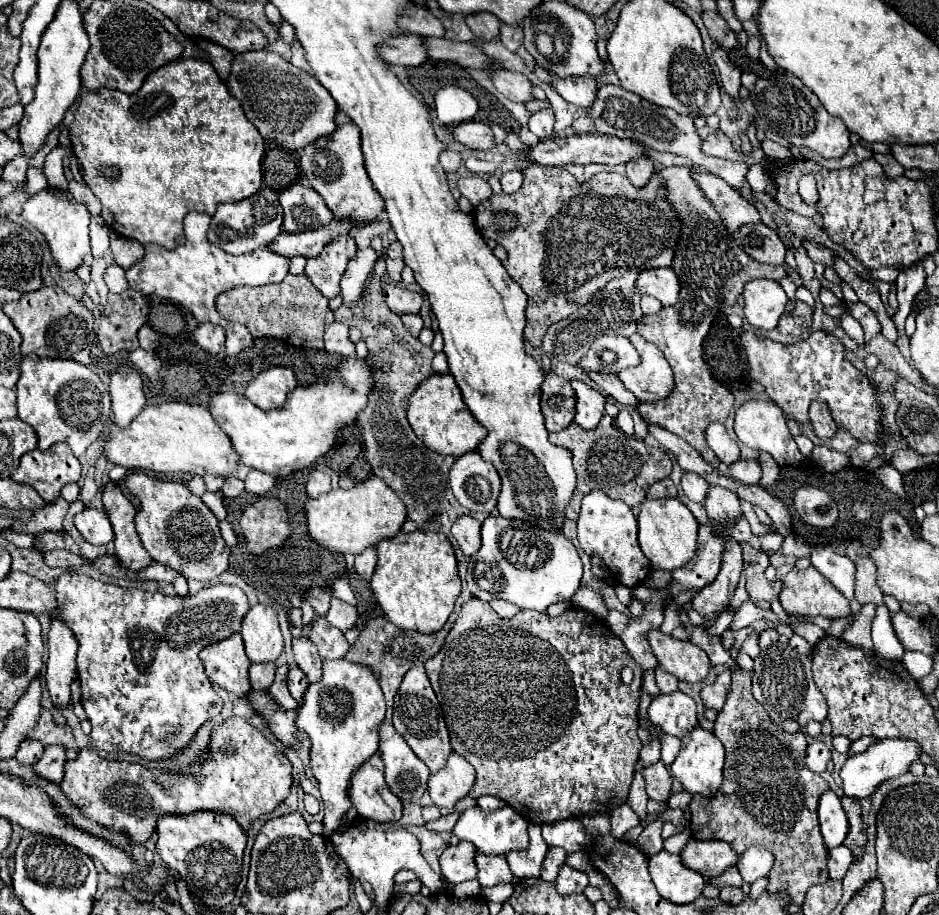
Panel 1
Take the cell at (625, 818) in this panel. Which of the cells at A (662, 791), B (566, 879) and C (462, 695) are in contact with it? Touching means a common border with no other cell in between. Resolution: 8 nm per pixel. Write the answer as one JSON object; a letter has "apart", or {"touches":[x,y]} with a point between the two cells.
{"A":"apart","B":"apart","C":{"touches":[616,806]}}

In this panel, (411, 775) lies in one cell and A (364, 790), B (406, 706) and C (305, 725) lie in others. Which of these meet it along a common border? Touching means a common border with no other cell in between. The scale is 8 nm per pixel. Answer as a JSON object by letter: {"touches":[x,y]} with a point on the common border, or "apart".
{"A":{"touches":[387,783]},"B":{"touches":[411,747]},"C":{"touches":[378,735]}}

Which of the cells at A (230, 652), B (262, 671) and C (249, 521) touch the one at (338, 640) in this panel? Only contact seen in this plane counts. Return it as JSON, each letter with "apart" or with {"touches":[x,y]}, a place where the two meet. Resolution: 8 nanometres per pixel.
{"A":"apart","B":"apart","C":"apart"}

